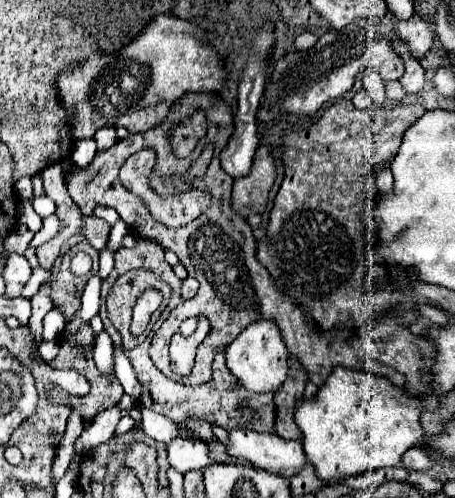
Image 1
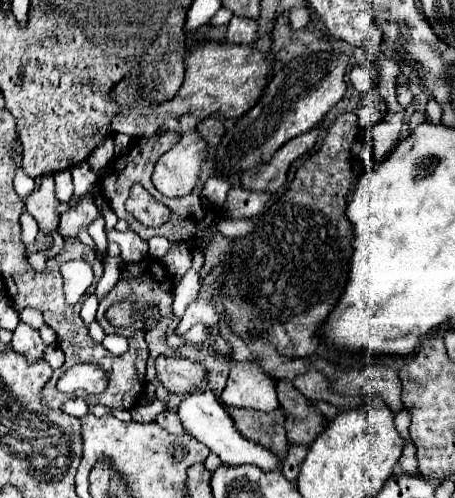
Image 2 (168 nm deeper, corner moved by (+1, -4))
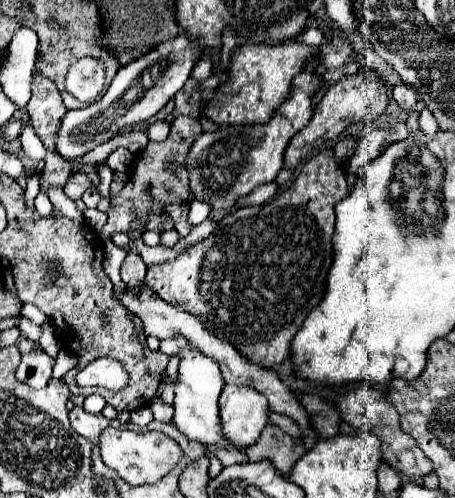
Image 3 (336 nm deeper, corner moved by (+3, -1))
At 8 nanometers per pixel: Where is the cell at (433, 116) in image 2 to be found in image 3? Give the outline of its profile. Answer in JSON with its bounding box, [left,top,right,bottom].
[419,108,439,136]

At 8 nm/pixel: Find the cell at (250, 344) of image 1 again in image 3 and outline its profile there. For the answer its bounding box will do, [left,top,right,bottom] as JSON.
[219,384,269,448]

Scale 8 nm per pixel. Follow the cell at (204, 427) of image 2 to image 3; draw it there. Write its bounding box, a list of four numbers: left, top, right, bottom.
[161,338,237,450]

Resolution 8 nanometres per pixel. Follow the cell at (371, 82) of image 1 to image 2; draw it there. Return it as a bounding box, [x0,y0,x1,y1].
[349,67,371,93]

